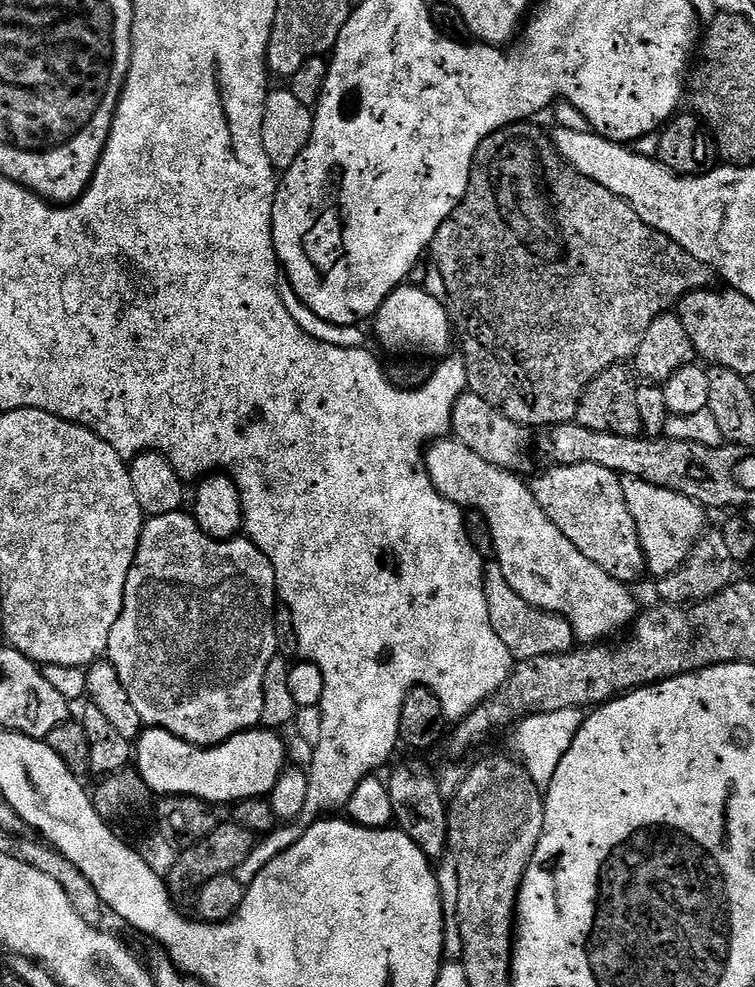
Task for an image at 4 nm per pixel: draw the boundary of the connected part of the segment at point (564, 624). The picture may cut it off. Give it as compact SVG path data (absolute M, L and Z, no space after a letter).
M499 562L489 563L485 567L484 593L490 610L490 620L496 631L496 640L504 643L517 656L517 661L571 652L577 647L576 631L566 617L526 602L526 598L522 598L522 594L518 594L518 590L510 586Z

